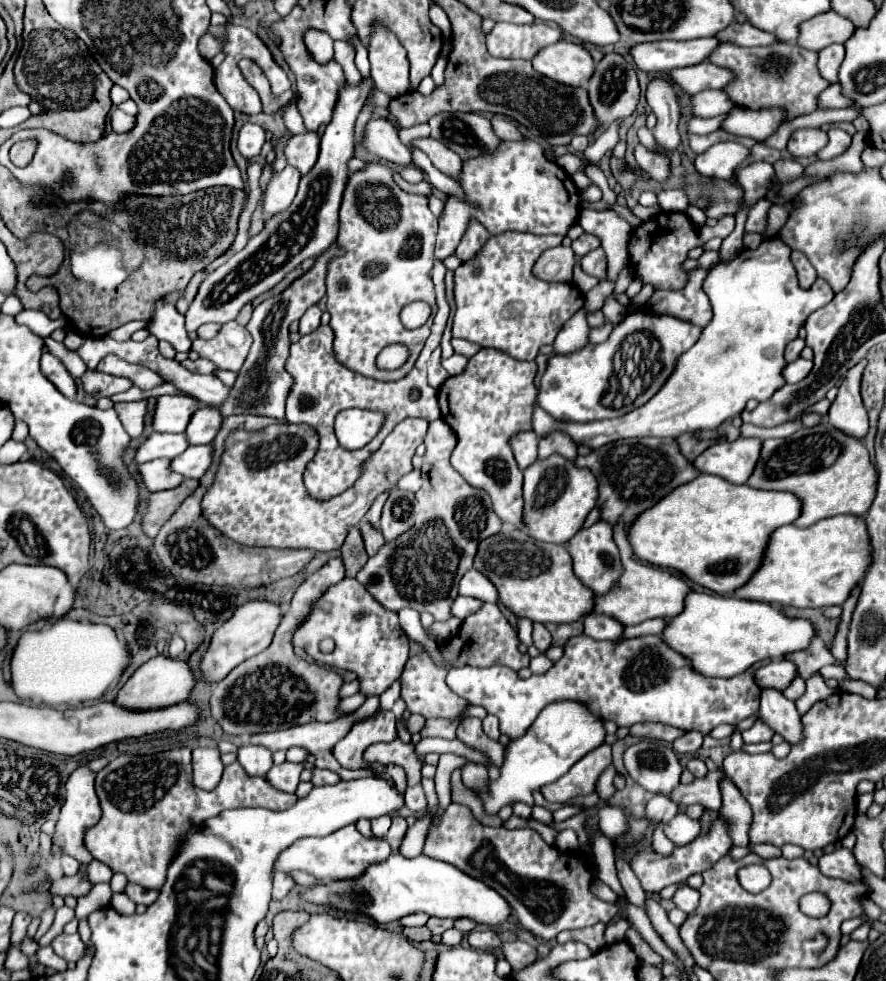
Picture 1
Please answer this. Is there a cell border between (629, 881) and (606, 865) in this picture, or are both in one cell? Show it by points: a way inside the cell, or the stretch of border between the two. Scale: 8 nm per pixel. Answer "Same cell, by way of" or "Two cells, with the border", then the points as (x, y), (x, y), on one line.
Two cells, with the border (616, 855), (616, 873), (619, 877), (621, 886), (625, 891), (626, 899)

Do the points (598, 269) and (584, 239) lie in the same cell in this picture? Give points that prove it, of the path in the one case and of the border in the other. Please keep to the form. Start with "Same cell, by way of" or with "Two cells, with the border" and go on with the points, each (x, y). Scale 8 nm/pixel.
Two cells, with the border (578, 260), (582, 259), (582, 257), (586, 256), (589, 252), (595, 251), (597, 248), (601, 247)

